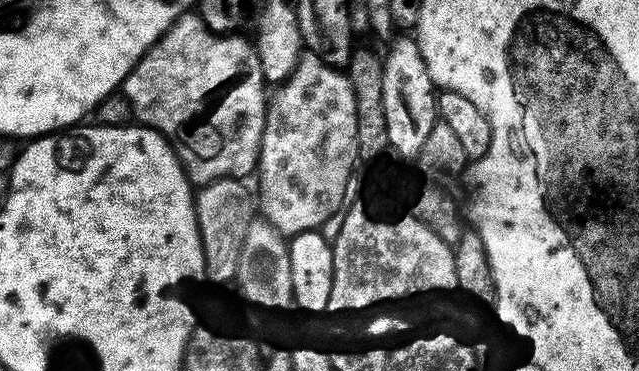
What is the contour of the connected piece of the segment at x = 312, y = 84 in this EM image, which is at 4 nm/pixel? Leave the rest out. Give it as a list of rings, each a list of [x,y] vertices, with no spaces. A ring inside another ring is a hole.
[[[304,53],[297,61],[297,65],[293,69],[293,73],[286,79],[284,83],[278,84],[279,91],[270,96],[267,104],[267,116],[265,117],[265,129],[261,137],[261,145],[259,146],[259,162],[257,164],[257,176],[259,175],[259,203],[257,199],[257,207],[261,210],[262,218],[273,229],[279,231],[284,237],[292,237],[306,231],[319,231],[335,213],[344,206],[346,197],[346,186],[349,185],[351,175],[356,174],[357,168],[355,163],[359,159],[359,150],[357,149],[357,105],[355,104],[355,94],[351,88],[351,83],[347,80],[346,74],[342,70],[333,68],[320,55],[314,53]]]

